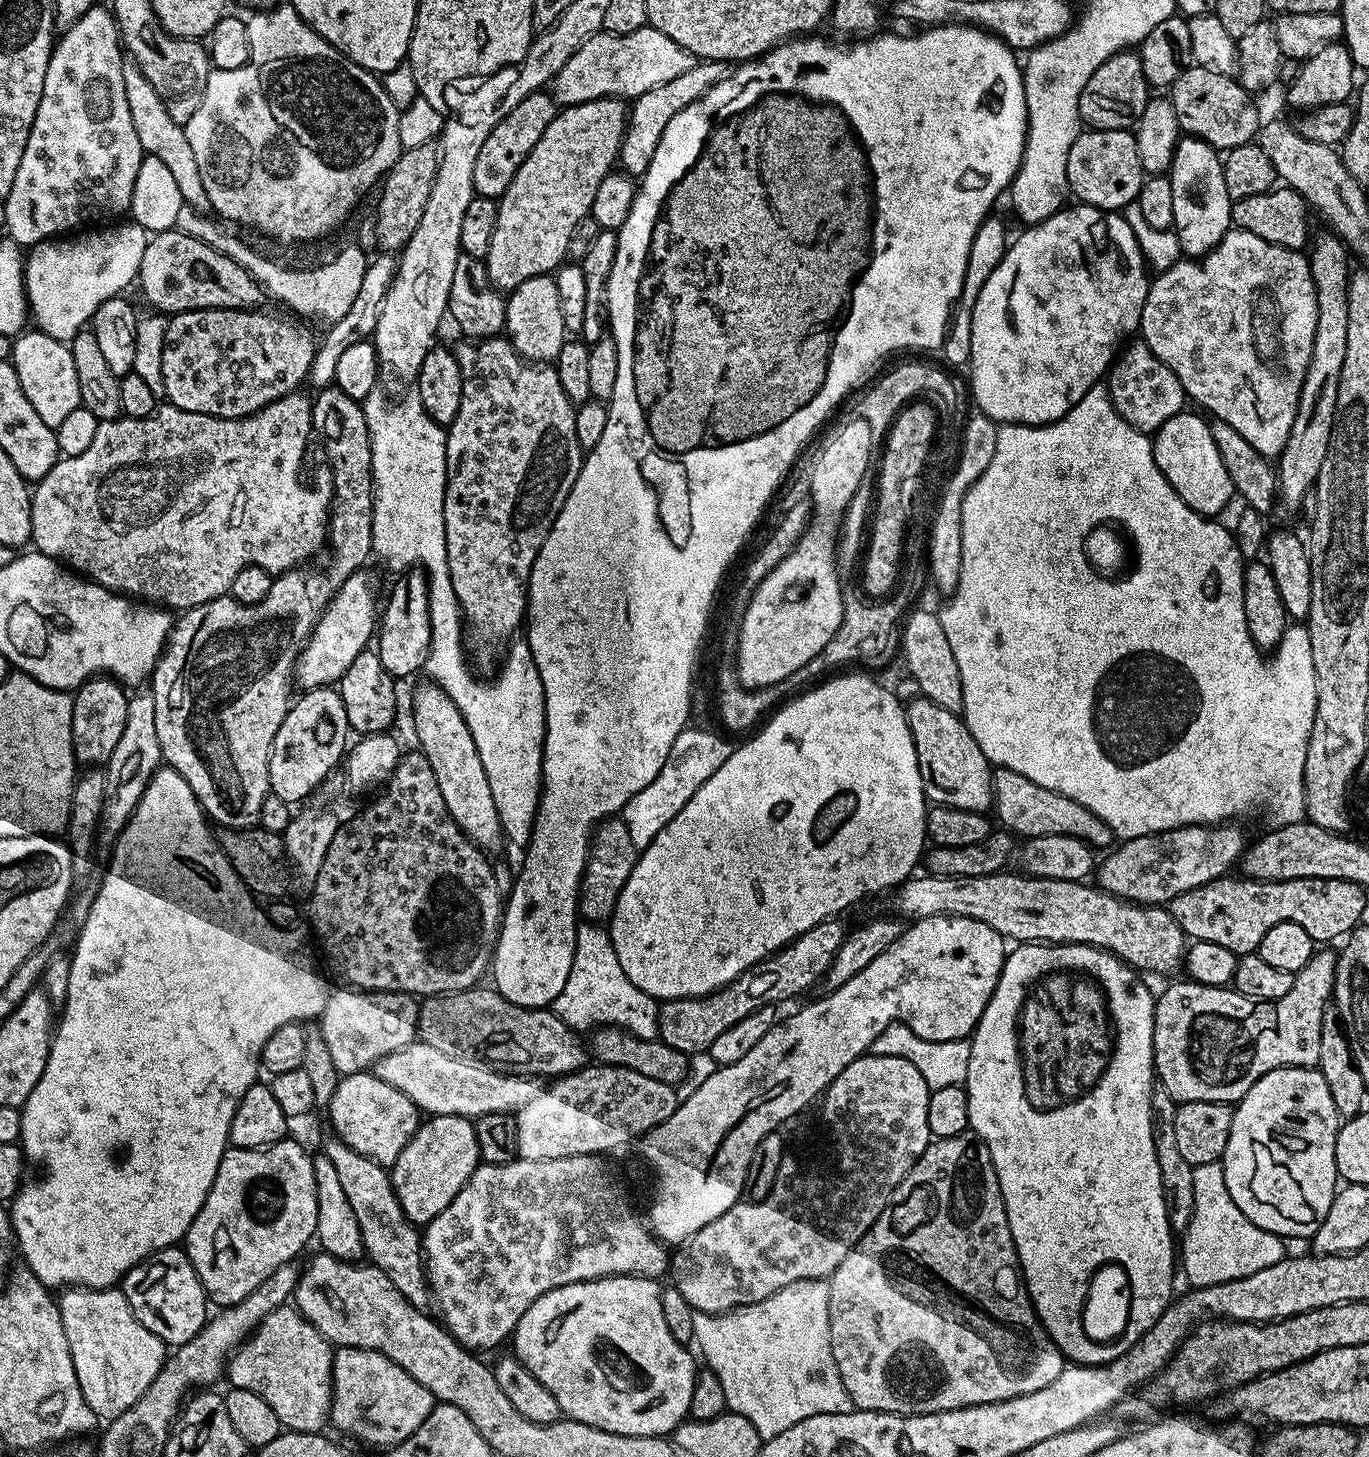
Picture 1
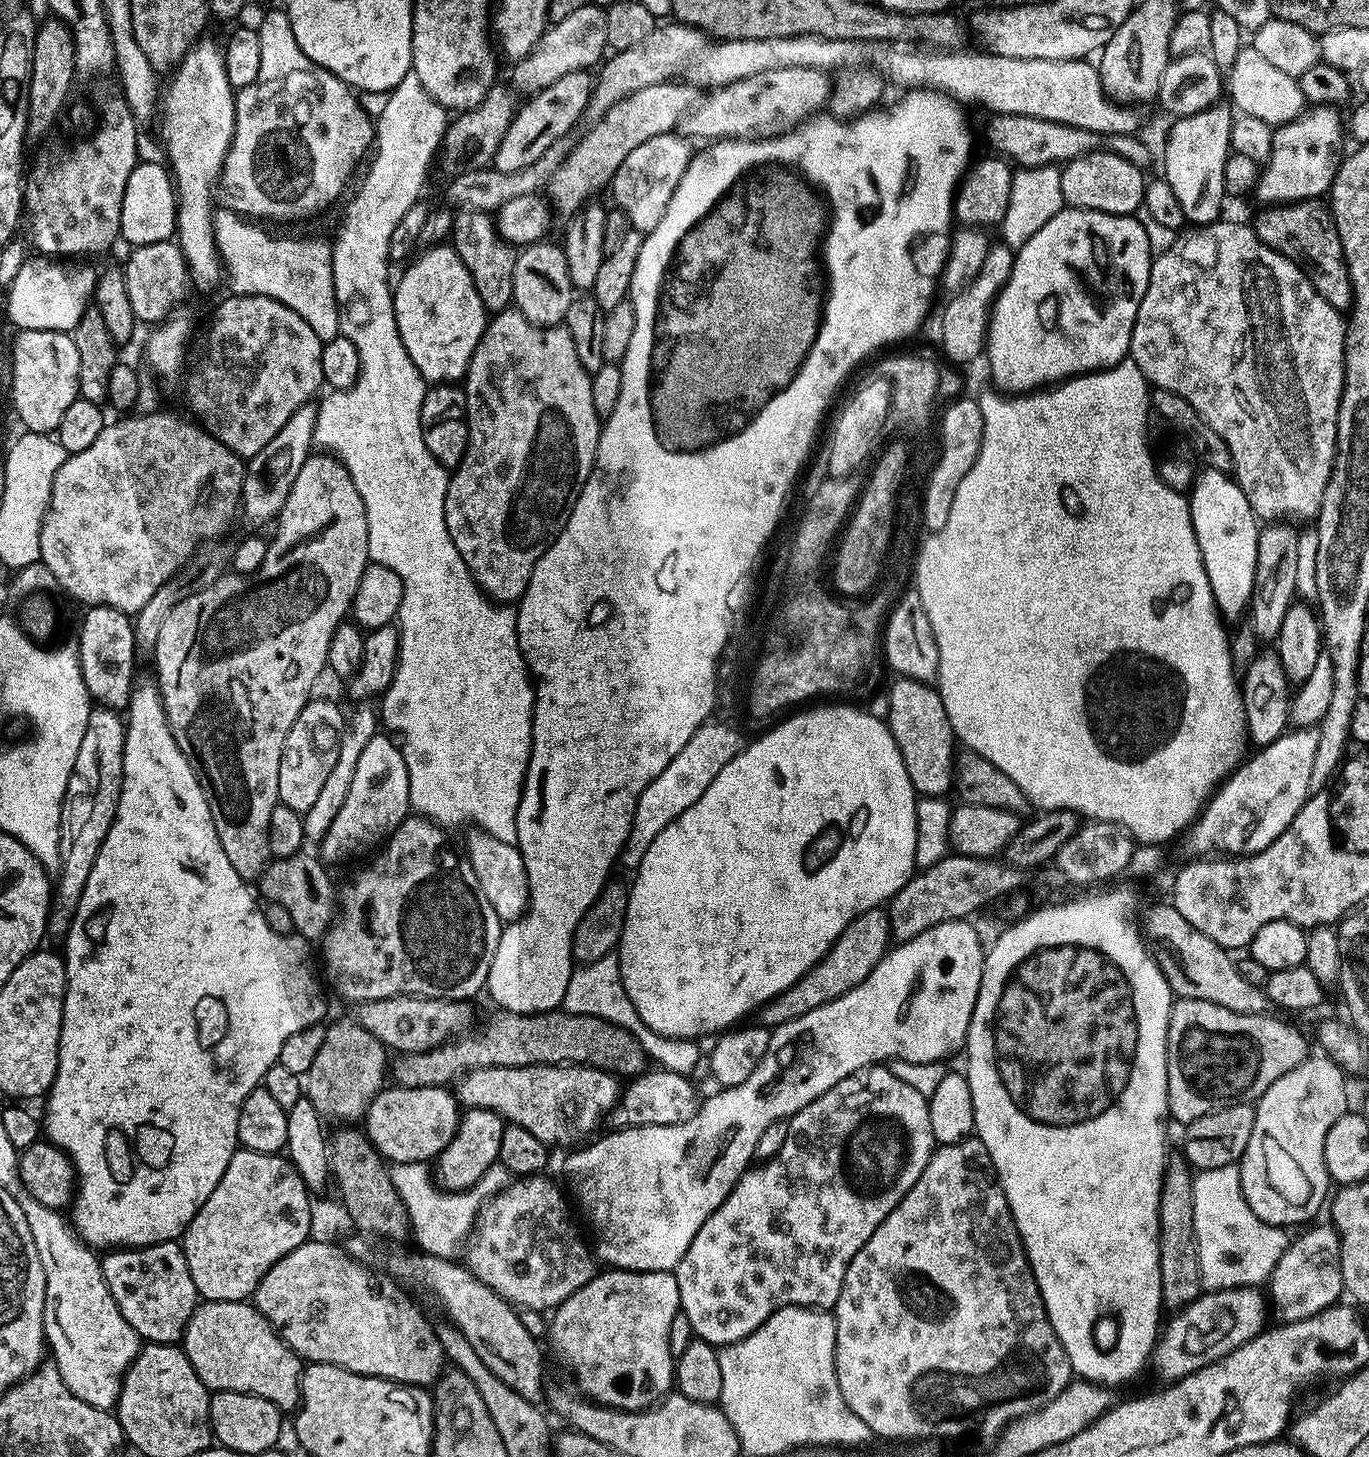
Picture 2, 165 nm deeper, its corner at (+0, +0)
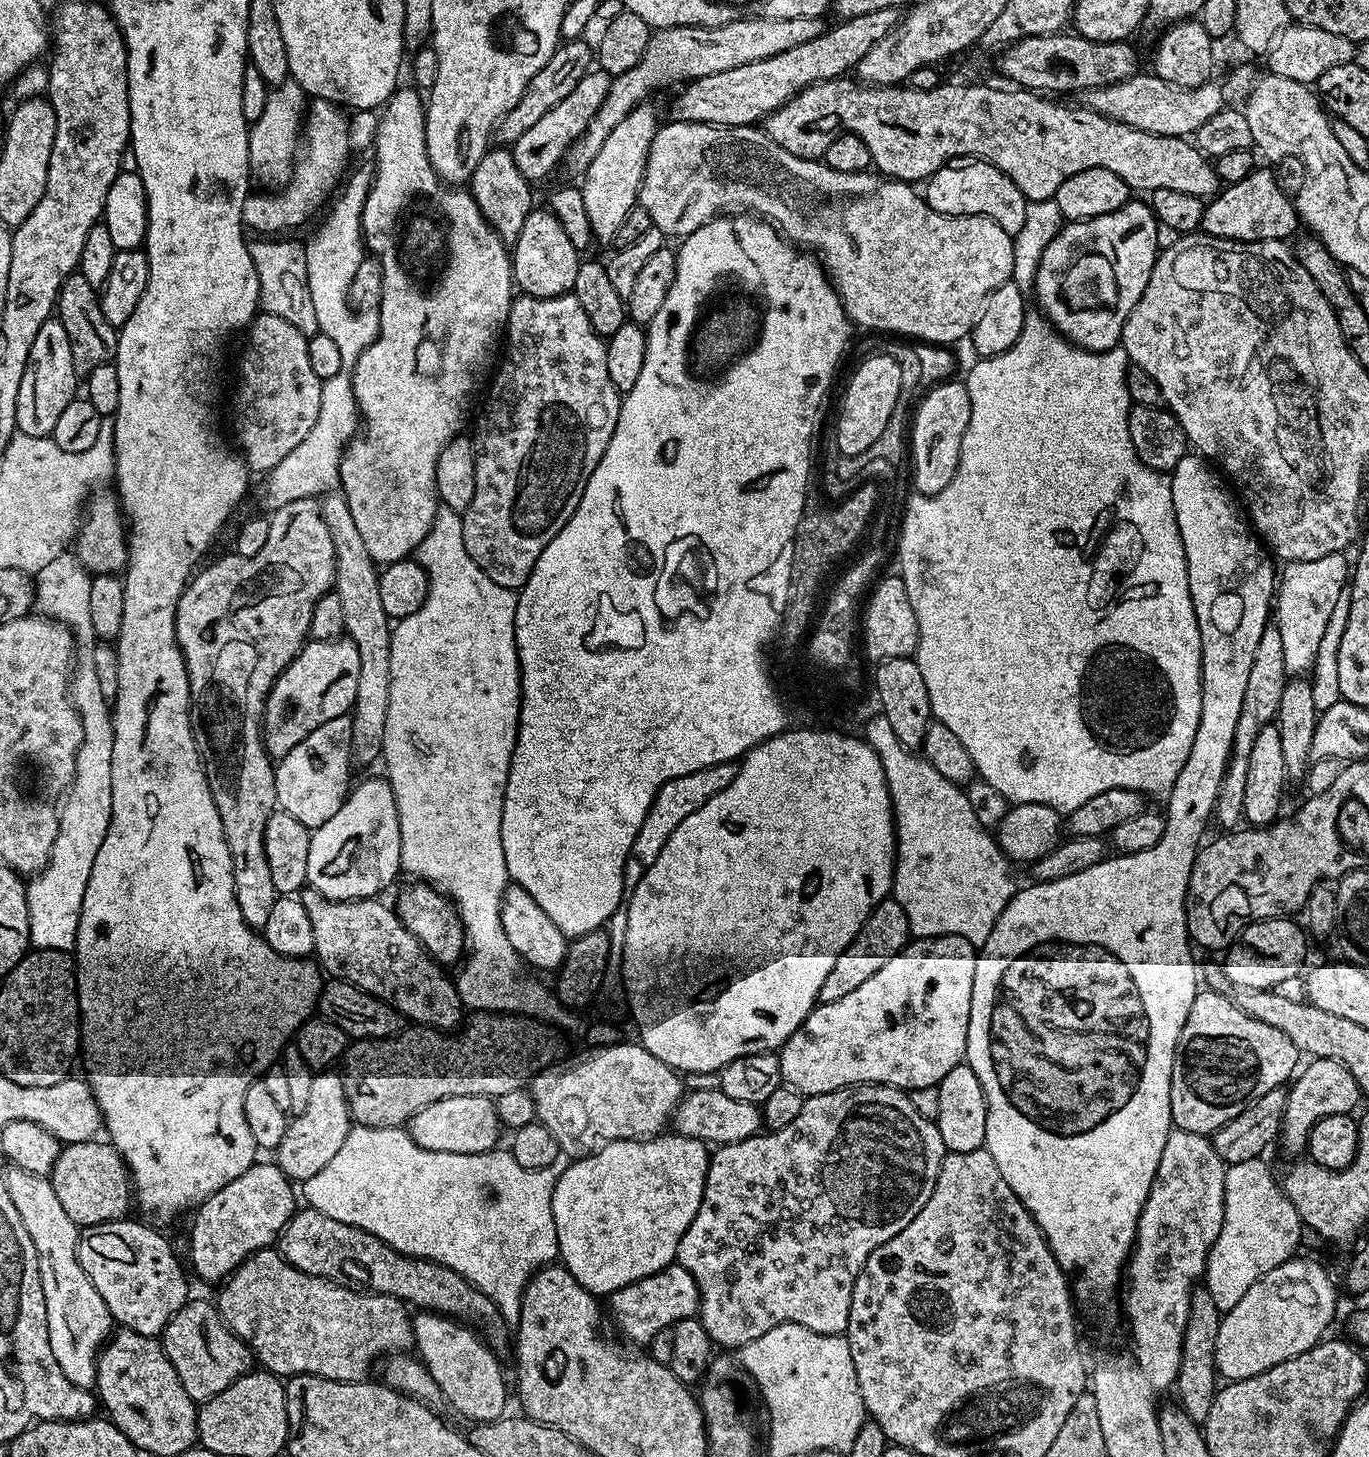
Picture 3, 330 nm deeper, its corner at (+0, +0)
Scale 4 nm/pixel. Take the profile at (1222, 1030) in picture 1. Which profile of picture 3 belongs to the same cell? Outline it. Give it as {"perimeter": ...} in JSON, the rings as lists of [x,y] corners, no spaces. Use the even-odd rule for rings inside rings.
{"perimeter":[[[1197,991],[1176,1043],[1170,1090],[1173,1125],[1211,1137],[1230,1118],[1238,1118],[1250,1102],[1287,1085],[1297,1071],[1296,1059],[1294,1042],[1282,1030],[1250,1018],[1223,992]]]}

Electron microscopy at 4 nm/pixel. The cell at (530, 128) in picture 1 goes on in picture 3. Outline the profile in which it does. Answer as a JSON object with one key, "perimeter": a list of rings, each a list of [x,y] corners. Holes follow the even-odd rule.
{"perimeter":[[[589,70],[582,82],[578,82],[578,86],[574,86],[574,90],[570,90],[570,94],[562,98],[558,106],[554,106],[554,110],[546,110],[546,115],[511,145],[514,166],[518,166],[528,181],[537,182],[561,167],[569,146],[584,133],[586,126],[590,126],[590,118],[598,114],[598,106],[602,106],[602,98],[606,98],[611,85],[612,77],[608,73]]]}

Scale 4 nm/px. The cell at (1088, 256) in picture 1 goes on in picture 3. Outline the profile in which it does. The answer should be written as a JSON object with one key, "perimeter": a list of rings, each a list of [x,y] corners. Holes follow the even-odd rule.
{"perimeter":[[[1129,199],[1118,210],[1098,218],[1065,223],[1038,262],[1034,297],[1061,336],[1086,349],[1105,352],[1120,344],[1126,318],[1156,265],[1156,216],[1147,203]]]}

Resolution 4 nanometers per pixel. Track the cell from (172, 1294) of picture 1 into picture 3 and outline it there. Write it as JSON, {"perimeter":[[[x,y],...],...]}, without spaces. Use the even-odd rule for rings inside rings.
{"perimeter":[[[132,1219],[111,1220],[95,1224],[92,1228],[79,1229],[77,1258],[90,1282],[94,1282],[94,1290],[102,1294],[102,1302],[106,1302],[113,1321],[120,1328],[129,1328],[143,1336],[156,1338],[163,1333],[170,1318],[174,1318],[174,1314],[178,1314],[178,1310],[188,1303],[188,1280],[184,1277],[184,1268],[176,1258],[171,1242],[158,1229]]]}

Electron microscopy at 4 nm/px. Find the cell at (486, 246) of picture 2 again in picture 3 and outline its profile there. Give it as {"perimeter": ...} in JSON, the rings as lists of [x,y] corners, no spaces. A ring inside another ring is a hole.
{"perimeter":[[[489,147],[482,162],[474,166],[470,191],[484,221],[498,234],[498,238],[505,246],[511,246],[518,242],[518,234],[522,234],[522,226],[528,215],[534,210],[533,185],[518,170],[518,166],[514,166],[511,151],[507,147],[499,147]]]}

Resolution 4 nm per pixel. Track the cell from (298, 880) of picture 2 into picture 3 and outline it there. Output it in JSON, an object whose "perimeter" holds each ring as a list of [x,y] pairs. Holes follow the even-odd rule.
{"perimeter":[[[310,886],[299,893],[299,898],[314,930],[315,963],[327,975],[329,972],[332,980],[344,980],[385,1000],[413,1025],[452,1030],[461,1023],[462,1005],[455,983],[448,980],[445,969],[428,955],[420,940],[406,930],[395,909],[389,905],[387,908],[383,899],[331,900]]]}

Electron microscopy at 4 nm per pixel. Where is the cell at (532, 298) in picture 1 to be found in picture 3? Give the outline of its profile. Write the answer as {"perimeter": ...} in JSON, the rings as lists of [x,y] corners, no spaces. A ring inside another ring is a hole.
{"perimeter":[[[533,210],[522,226],[522,234],[518,234],[518,242],[511,245],[510,259],[515,287],[523,295],[554,298],[571,293],[582,256],[572,245],[570,238],[566,238],[566,230],[562,230],[558,218],[552,211]]]}

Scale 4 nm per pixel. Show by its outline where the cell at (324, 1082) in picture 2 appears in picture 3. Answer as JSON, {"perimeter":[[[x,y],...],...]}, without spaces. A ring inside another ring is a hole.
{"perimeter":[[[320,1070],[313,1075],[310,1082],[310,1098],[306,1102],[306,1110],[295,1113],[288,1121],[286,1134],[282,1134],[282,1142],[274,1150],[274,1162],[289,1180],[303,1182],[314,1178],[322,1166],[338,1154],[342,1142],[346,1142],[346,1134],[354,1126],[354,1121],[344,1093],[344,1077],[336,1070]]]}

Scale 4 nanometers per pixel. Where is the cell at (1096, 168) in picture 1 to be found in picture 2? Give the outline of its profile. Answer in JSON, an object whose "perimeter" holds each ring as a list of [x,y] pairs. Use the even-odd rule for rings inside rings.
{"perimeter":[[[1111,150],[1088,152],[1067,161],[1060,168],[1062,198],[1069,208],[1081,208],[1091,212],[1109,212],[1115,216],[1135,213],[1144,203],[1145,173],[1134,162]]]}

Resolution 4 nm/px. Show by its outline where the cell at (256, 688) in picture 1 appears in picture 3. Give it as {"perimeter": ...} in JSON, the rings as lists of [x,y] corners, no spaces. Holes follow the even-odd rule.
{"perimeter":[[[315,499],[286,502],[286,506],[271,513],[268,525],[270,534],[258,554],[229,554],[206,568],[201,567],[184,588],[176,607],[176,641],[184,655],[192,699],[188,703],[192,737],[214,806],[218,806],[218,818],[222,818],[222,830],[234,870],[234,898],[238,898],[238,910],[242,910],[244,921],[257,930],[266,926],[278,895],[270,866],[266,866],[264,845],[266,822],[278,808],[274,760],[265,750],[262,739],[264,703],[274,682],[309,639],[314,606],[318,606],[325,594],[333,591],[336,582],[334,542]]]}

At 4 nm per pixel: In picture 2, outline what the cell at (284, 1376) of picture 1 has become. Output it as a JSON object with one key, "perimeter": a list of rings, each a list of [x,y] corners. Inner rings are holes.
{"perimeter":[[[204,1300],[197,1303],[184,1331],[182,1347],[190,1366],[212,1392],[245,1392],[261,1396],[277,1404],[284,1414],[295,1413],[299,1408],[302,1361],[296,1351],[274,1331],[268,1319],[251,1303],[242,1300],[234,1302]]]}

